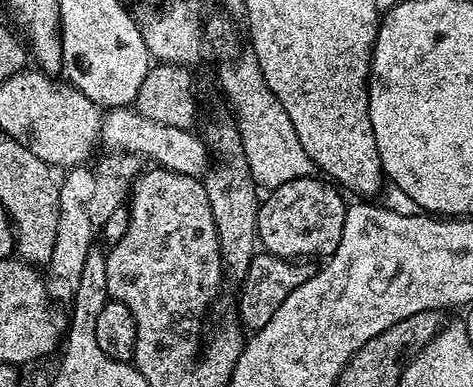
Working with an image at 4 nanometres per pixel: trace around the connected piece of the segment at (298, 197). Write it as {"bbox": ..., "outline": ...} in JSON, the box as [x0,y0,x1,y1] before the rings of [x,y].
{"bbox":[257,174,347,261],"outline":[[[313,174],[295,178],[294,181],[272,189],[267,195],[269,197],[260,201],[257,210],[257,239],[264,251],[287,261],[292,261],[293,256],[332,256],[339,246],[339,238],[343,238],[347,200],[340,196],[342,193],[332,183],[316,178]]]}

